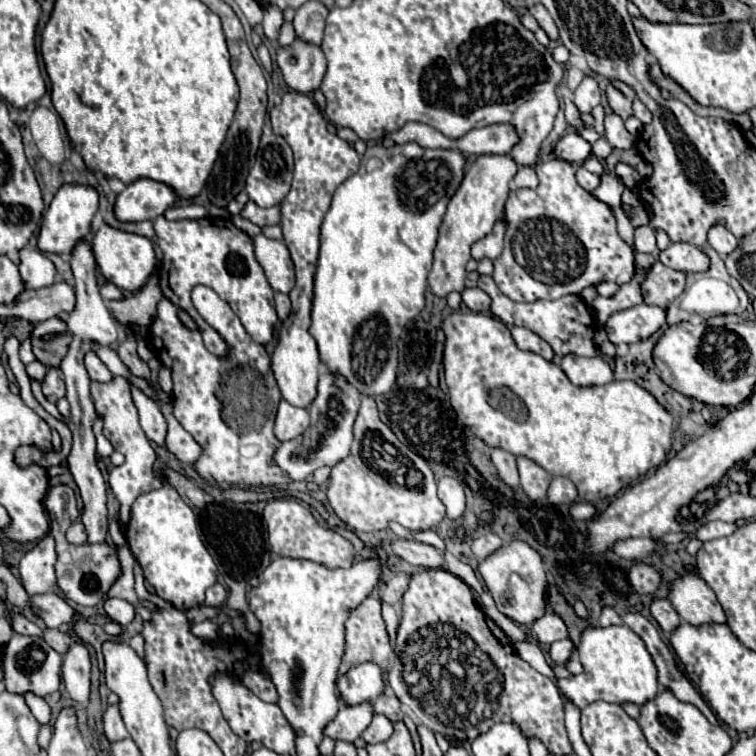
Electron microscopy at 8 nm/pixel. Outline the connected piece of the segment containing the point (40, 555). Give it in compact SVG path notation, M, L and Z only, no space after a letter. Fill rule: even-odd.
M51 534L23 554L19 562L19 580L29 596L55 590L55 558L55 540Z

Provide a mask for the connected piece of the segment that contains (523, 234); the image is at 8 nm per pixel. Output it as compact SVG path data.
M555 158L555 160L549 160L549 162L537 164L535 170L537 170L537 176L539 176L539 186L537 186L535 190L519 188L519 190L509 192L509 200L507 200L507 204L505 204L505 216L507 216L507 220L509 220L509 228L507 228L507 232L505 232L505 248L503 248L501 256L499 256L497 260L493 260L493 264L495 264L493 280L495 280L495 284L499 286L499 290L501 290L505 296L509 296L511 300L515 300L515 302L535 302L535 300L539 300L539 298L543 298L543 300L555 300L555 298L561 298L561 296L565 296L565 294L579 294L583 288L587 288L587 286L597 286L599 282L605 282L605 280L617 282L617 284L629 282L629 280L631 280L631 274L635 274L635 252L633 252L633 248L631 248L625 240L621 240L621 236L617 234L617 224L615 224L613 210L611 210L607 204L599 202L591 192L583 190L583 188L577 184L577 180L575 180L575 168L573 168L569 162L563 162L563 160L557 160L557 158Z

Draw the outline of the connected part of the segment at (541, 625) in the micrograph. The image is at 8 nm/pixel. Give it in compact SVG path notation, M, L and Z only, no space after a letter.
M547 612L543 618L539 618L531 630L535 632L535 638L543 644L553 644L557 640L563 640L569 636L567 632L567 626L563 622L563 618L555 612Z

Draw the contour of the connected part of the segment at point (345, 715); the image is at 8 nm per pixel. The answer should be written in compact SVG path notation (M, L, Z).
M369 702L359 704L359 706L339 706L337 716L327 724L325 736L333 740L353 742L369 726L373 714L375 710L373 710L373 704Z

